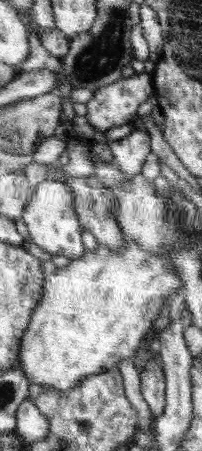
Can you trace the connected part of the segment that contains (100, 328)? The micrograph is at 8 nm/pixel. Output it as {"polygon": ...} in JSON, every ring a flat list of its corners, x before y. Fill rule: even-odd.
{"polygon":[[122,233,122,237,123,249,121,249,121,251,109,249,107,245,99,245,95,251,86,250,80,258,71,260,65,267,57,269,56,273,47,275,42,289,42,298,30,316,30,322,23,334,18,353,17,364,20,365,20,368,23,368,26,379,29,380,31,384,64,392,69,388,78,386,80,381,86,379,87,376,94,376,95,374,106,372,108,369,117,368,119,361,129,360,134,357,138,347,143,343,145,335,147,335,149,329,152,328,153,321,161,315,161,307,163,307,166,297,175,295,178,291,181,292,182,279,172,266,171,260,163,256,148,254,147,251,139,249,139,245,137,245,135,241,131,241,129,236]]}

